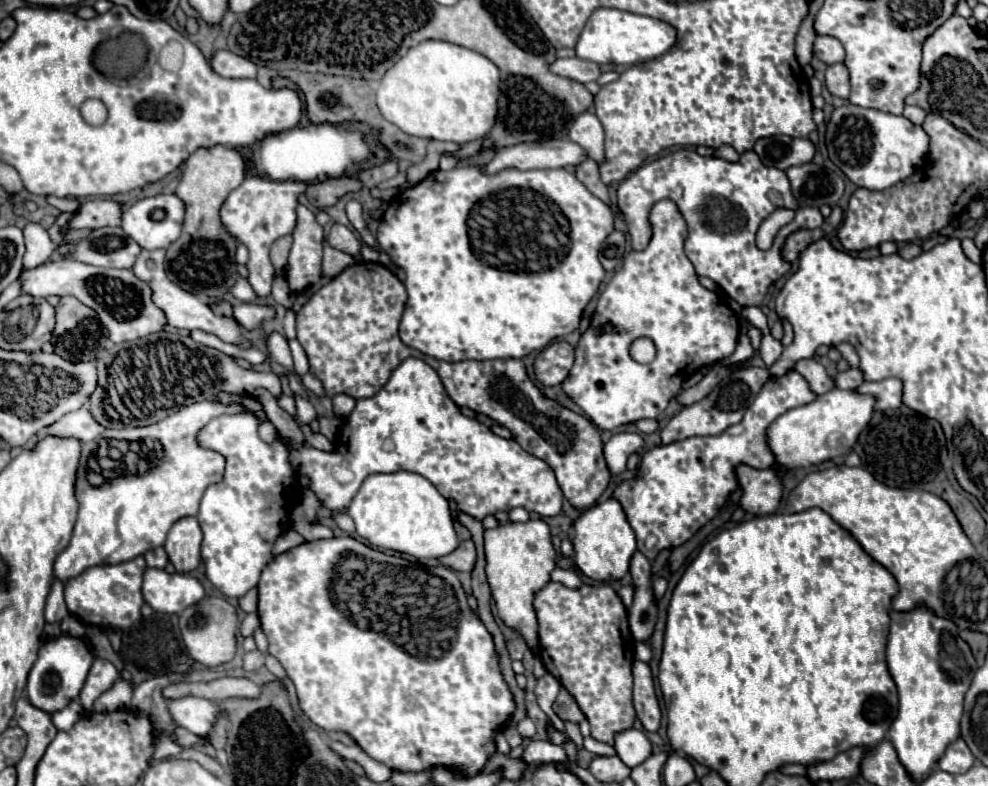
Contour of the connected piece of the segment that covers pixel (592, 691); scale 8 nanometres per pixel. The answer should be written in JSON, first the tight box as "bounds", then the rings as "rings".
{"bounds":[534,581,636,743],"rings":[[[550,581],[534,599],[534,611],[538,617],[538,637],[540,637],[540,657],[550,675],[554,675],[568,693],[576,699],[578,707],[590,721],[590,733],[596,741],[610,743],[614,735],[630,729],[636,713],[632,707],[632,661],[634,661],[634,639],[628,629],[628,615],[606,583],[602,585],[582,585],[580,589],[568,589],[563,584]]]}

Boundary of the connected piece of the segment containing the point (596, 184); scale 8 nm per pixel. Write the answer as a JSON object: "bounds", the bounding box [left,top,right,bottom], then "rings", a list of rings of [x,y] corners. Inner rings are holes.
{"bounds":[574,157,608,203],"rings":[[[586,157],[582,163],[576,165],[576,171],[574,171],[576,179],[584,183],[584,187],[594,193],[598,199],[602,199],[604,203],[608,203],[608,187],[600,181],[598,177],[598,165],[594,159]]]}

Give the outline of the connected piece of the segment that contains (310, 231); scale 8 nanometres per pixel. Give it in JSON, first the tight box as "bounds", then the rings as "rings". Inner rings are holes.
{"bounds":[286,205,324,293],"rings":[[[298,205],[296,215],[298,215],[298,221],[292,233],[294,243],[288,257],[286,281],[294,293],[300,293],[308,285],[314,285],[322,279],[320,263],[322,263],[324,231],[316,223],[314,213],[308,207]]]}

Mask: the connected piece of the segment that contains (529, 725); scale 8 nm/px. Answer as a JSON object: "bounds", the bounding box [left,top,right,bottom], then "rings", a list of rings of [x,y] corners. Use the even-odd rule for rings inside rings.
{"bounds":[517,716,536,739],"rings":[[[528,716],[518,723],[517,730],[522,737],[530,739],[533,739],[536,734],[535,724]]]}

